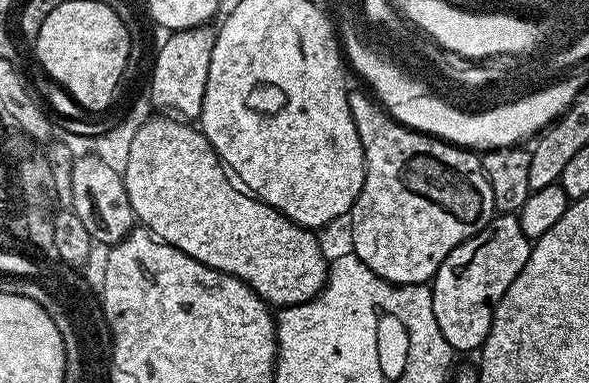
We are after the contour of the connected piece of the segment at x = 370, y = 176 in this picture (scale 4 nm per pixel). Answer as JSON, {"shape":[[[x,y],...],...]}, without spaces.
{"shape":[[[353,91],[349,94],[351,119],[355,119],[355,131],[359,131],[359,139],[363,143],[363,151],[365,152],[363,187],[359,191],[359,195],[347,217],[349,233],[353,236],[351,252],[360,261],[367,263],[367,267],[371,267],[371,271],[375,271],[375,275],[379,275],[384,281],[390,281],[392,285],[423,285],[432,282],[434,275],[443,263],[443,259],[447,259],[447,255],[451,255],[451,251],[455,251],[455,247],[459,247],[459,243],[463,243],[468,237],[474,237],[479,230],[487,227],[487,223],[495,216],[491,183],[487,183],[485,173],[481,169],[481,157],[476,152],[470,151],[468,148],[462,148],[459,145],[449,144],[438,137],[429,136],[428,133],[418,133],[414,129],[409,129],[391,117],[368,92],[366,93]]]}

